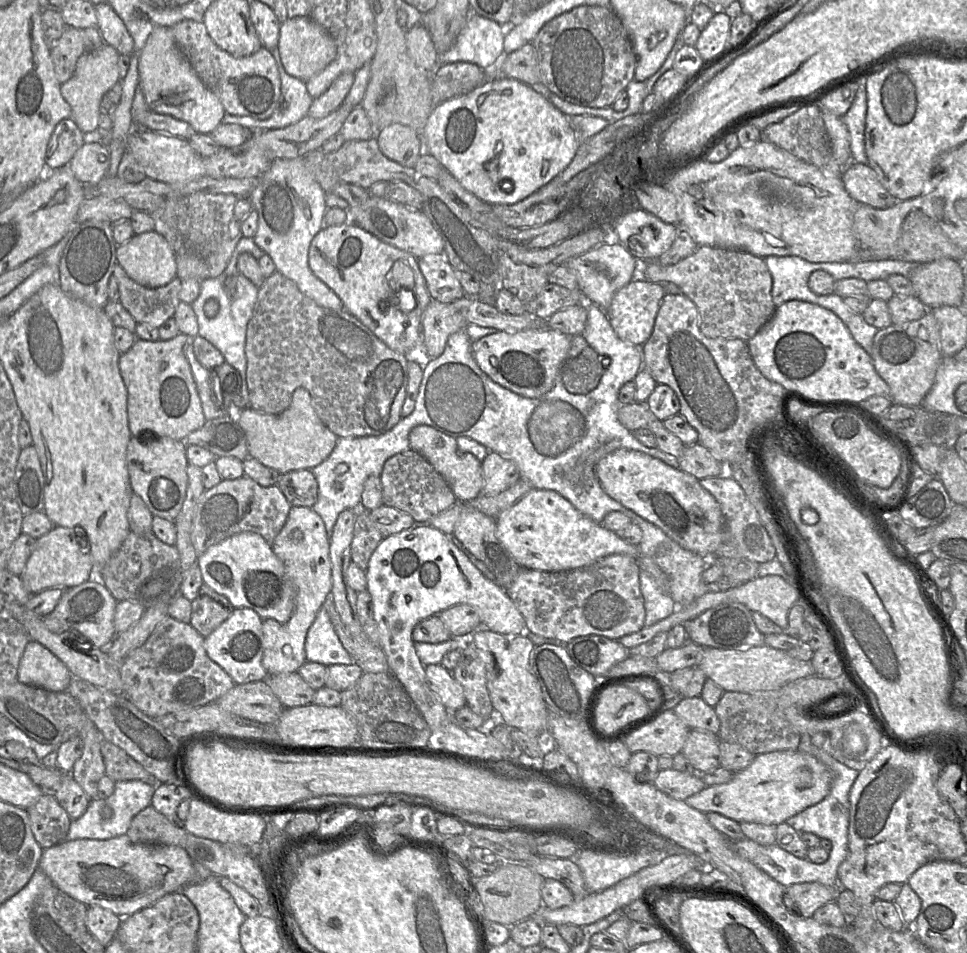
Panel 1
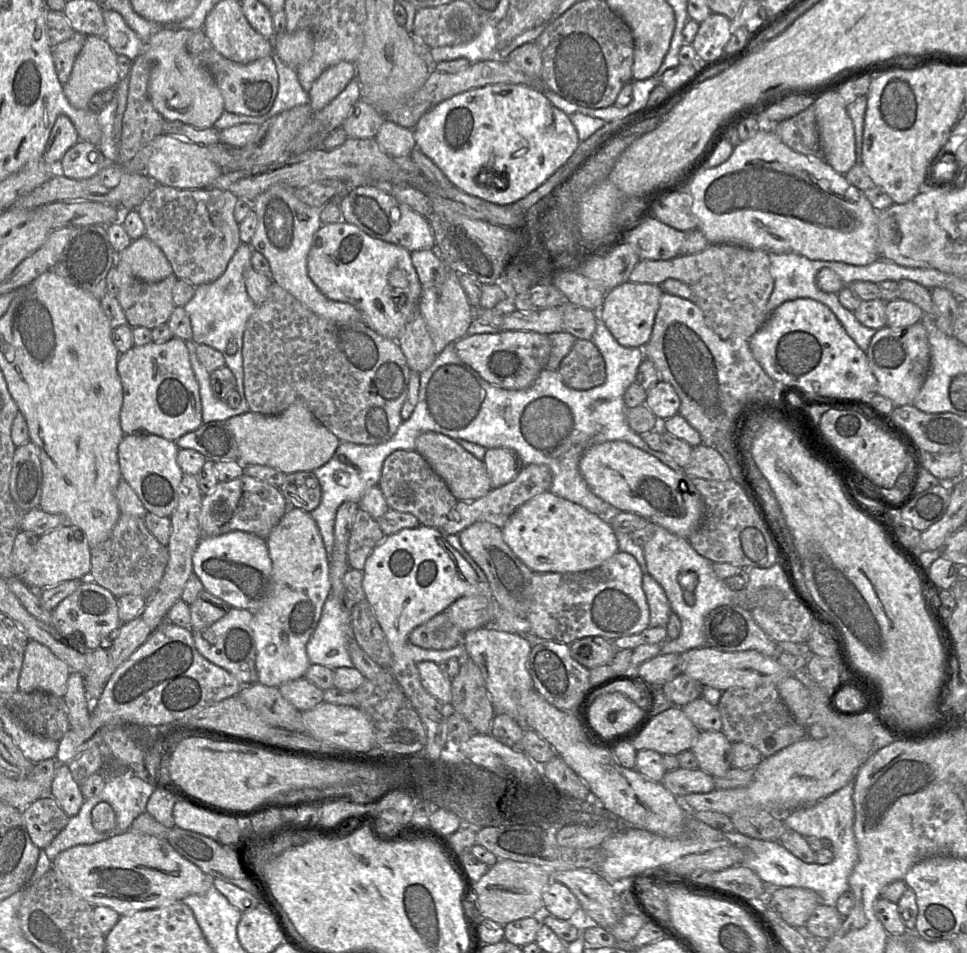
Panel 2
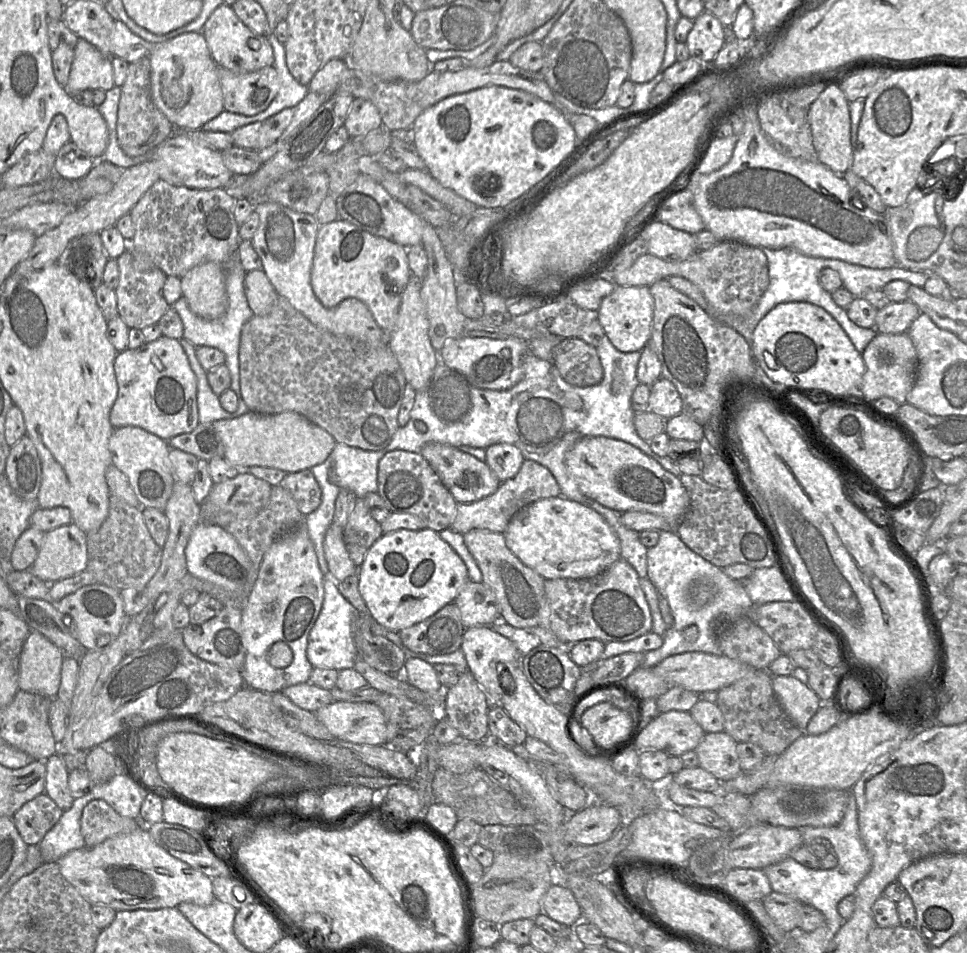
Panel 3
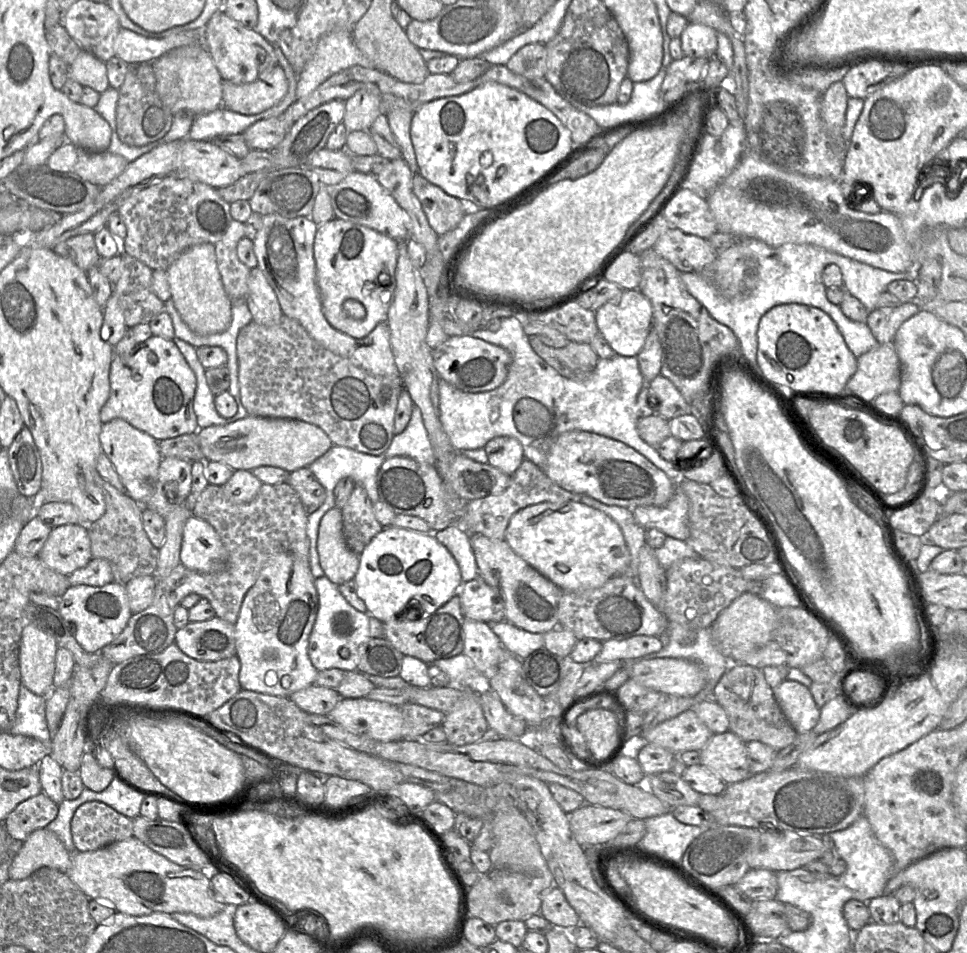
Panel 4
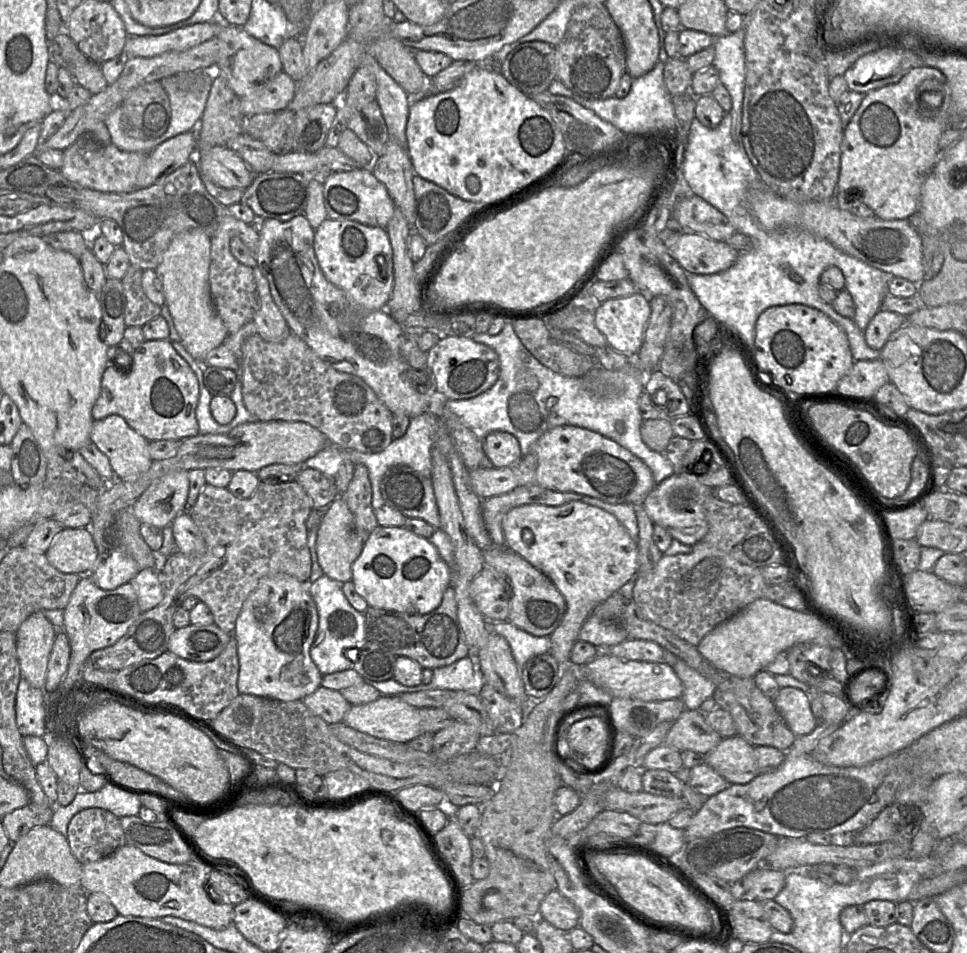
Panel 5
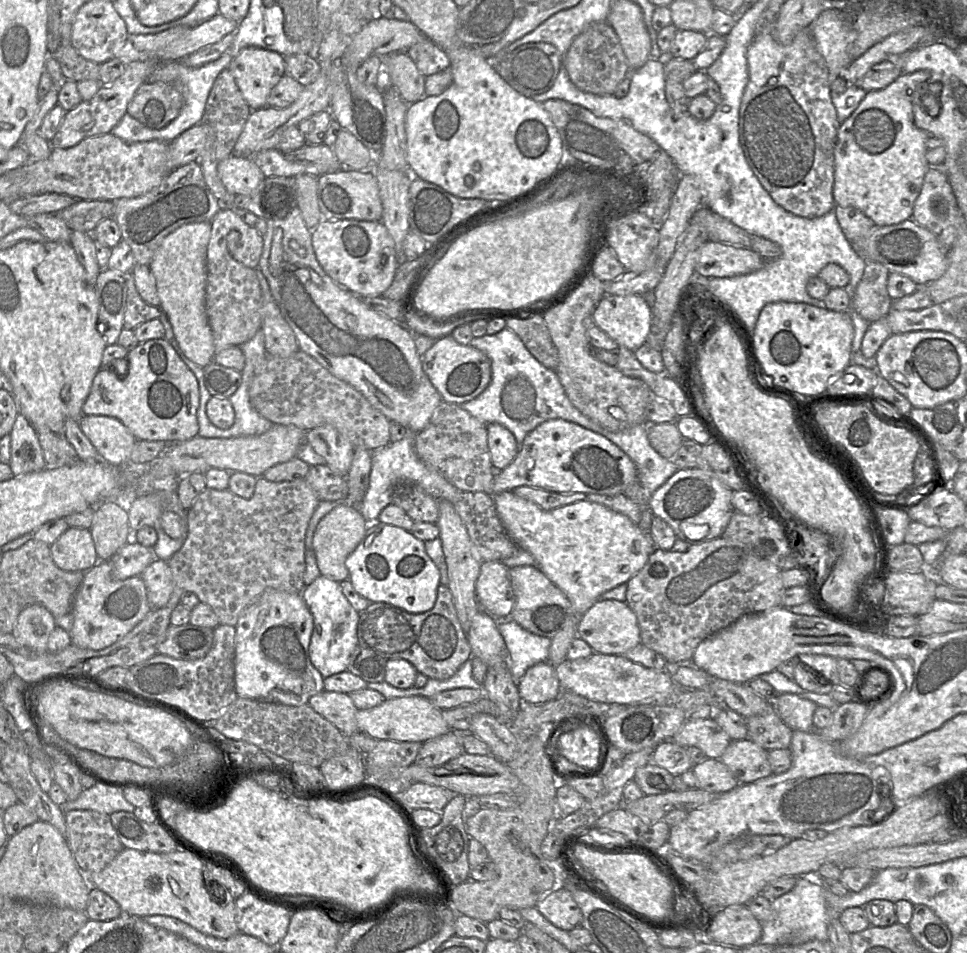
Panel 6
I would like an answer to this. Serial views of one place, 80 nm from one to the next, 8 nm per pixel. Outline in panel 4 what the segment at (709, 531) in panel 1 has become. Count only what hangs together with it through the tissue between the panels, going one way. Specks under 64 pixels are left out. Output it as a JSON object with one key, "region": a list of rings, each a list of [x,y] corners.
{"region":[[[573,430],[560,434],[552,444],[545,474],[577,496],[590,496],[607,504],[634,509],[663,506],[673,496],[676,482],[630,446],[603,435]]]}

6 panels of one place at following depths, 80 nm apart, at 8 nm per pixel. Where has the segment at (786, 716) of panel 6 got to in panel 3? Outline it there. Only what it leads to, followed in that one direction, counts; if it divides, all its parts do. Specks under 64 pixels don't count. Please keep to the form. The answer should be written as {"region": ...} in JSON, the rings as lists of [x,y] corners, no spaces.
{"region":[[[772,677],[774,693],[788,718],[802,731],[806,728],[822,705],[815,692],[797,678]]]}

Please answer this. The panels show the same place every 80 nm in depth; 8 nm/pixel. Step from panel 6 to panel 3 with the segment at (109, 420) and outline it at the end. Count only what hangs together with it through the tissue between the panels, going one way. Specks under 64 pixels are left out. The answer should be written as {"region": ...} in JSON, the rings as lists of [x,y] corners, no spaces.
{"region":[[[135,426],[114,428],[108,442],[112,465],[128,479],[141,508],[164,511],[175,483],[168,442]]]}

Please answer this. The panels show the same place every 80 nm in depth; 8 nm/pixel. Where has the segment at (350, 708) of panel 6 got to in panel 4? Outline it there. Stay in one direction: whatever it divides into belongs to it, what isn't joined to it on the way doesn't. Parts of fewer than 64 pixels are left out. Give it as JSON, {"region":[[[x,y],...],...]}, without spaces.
{"region":[[[313,684],[294,692],[289,699],[304,712],[327,715],[342,698],[336,689]]]}

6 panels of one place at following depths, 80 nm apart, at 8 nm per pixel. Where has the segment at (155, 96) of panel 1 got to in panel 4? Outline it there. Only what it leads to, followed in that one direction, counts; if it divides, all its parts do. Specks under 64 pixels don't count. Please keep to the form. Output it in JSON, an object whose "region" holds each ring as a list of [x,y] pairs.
{"region":[[[203,43],[171,49],[151,63],[156,79],[157,93],[172,115],[178,112],[187,112],[198,116],[223,107],[223,80]]]}

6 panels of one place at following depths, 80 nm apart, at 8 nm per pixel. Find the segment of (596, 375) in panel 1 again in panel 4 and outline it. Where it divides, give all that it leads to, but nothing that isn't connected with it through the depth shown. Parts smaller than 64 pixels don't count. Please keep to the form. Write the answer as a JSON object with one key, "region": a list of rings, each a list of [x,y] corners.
{"region":[[[528,337],[528,341],[539,357],[570,380],[588,379],[597,366],[599,357],[588,343],[571,341],[564,347],[554,348],[534,337]]]}

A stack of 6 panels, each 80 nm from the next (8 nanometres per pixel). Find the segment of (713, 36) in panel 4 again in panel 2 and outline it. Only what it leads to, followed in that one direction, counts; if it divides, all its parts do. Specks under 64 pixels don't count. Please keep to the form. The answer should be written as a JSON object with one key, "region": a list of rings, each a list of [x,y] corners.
{"region":[[[712,13],[699,24],[692,46],[701,61],[712,60],[724,52],[733,32],[733,23],[719,13]]]}

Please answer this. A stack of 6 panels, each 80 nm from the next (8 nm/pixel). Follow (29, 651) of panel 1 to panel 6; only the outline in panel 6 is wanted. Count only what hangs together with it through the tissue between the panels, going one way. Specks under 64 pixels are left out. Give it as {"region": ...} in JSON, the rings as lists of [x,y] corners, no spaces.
{"region":[[[32,604],[20,612],[12,635],[23,646],[42,653],[48,650],[48,638],[55,627],[54,617],[47,609]]]}

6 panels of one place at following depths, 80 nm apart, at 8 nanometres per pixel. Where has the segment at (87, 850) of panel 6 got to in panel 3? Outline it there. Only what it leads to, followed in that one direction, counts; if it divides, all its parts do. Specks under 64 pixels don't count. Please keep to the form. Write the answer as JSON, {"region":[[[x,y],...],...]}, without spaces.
{"region":[[[103,800],[88,803],[81,815],[85,847],[94,847],[109,838],[130,834],[138,829],[138,821],[119,815]]]}

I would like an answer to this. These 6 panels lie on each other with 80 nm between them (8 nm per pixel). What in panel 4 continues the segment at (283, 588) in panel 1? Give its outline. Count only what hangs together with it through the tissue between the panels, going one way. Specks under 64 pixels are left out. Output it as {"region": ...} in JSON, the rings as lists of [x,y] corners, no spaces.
{"region":[[[191,516],[182,536],[180,561],[187,569],[210,574],[223,571],[228,564],[228,552],[214,528]]]}

